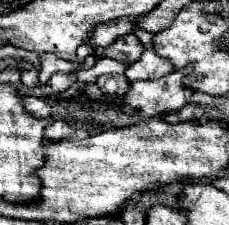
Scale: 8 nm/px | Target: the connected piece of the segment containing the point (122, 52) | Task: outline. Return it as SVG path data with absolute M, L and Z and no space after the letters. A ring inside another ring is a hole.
M122 35L108 47L96 47L94 55L96 57L118 59L118 61L124 61L124 63L132 63L144 53L144 49L146 47L140 43L140 39L136 35Z

